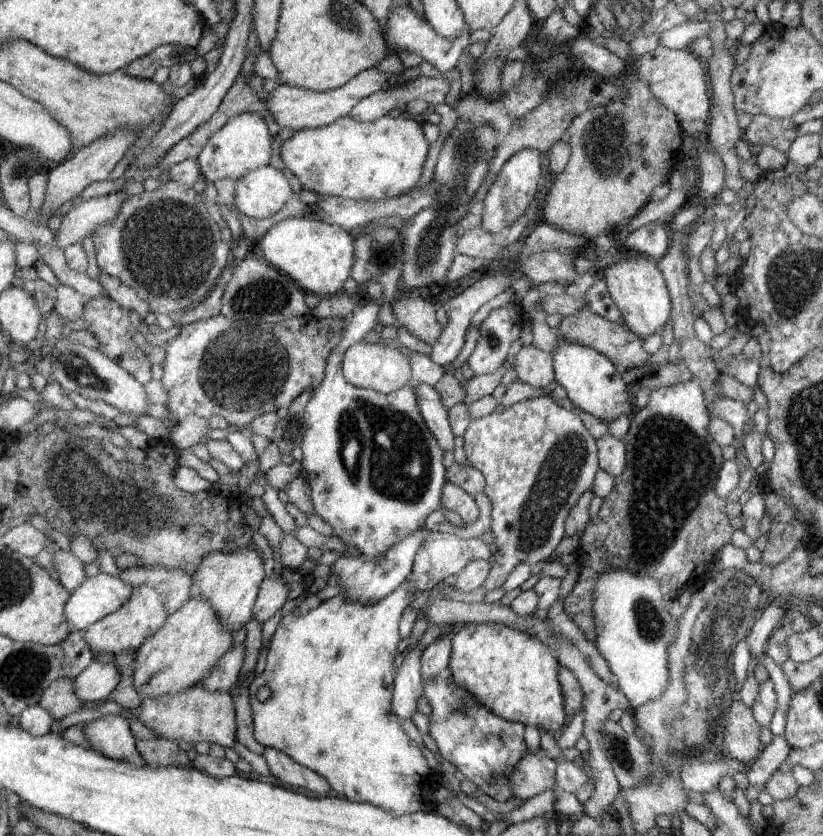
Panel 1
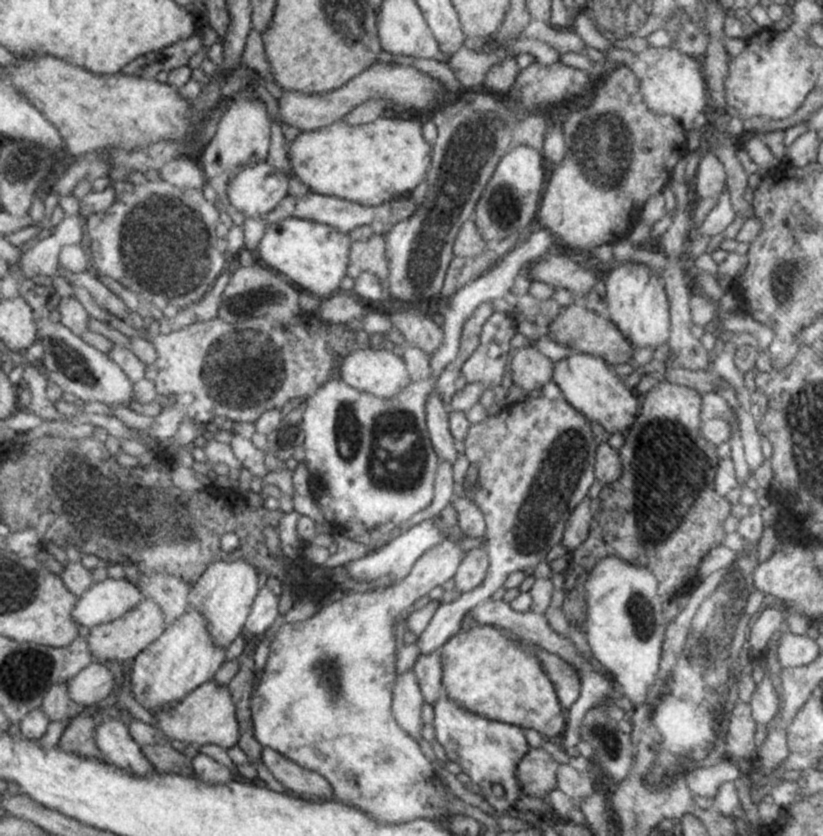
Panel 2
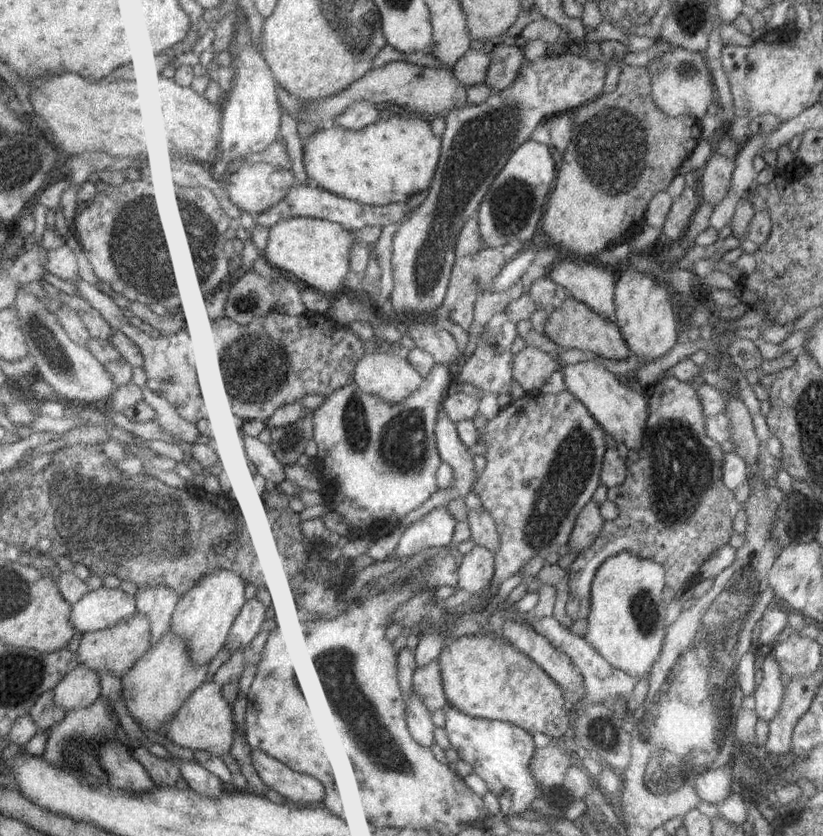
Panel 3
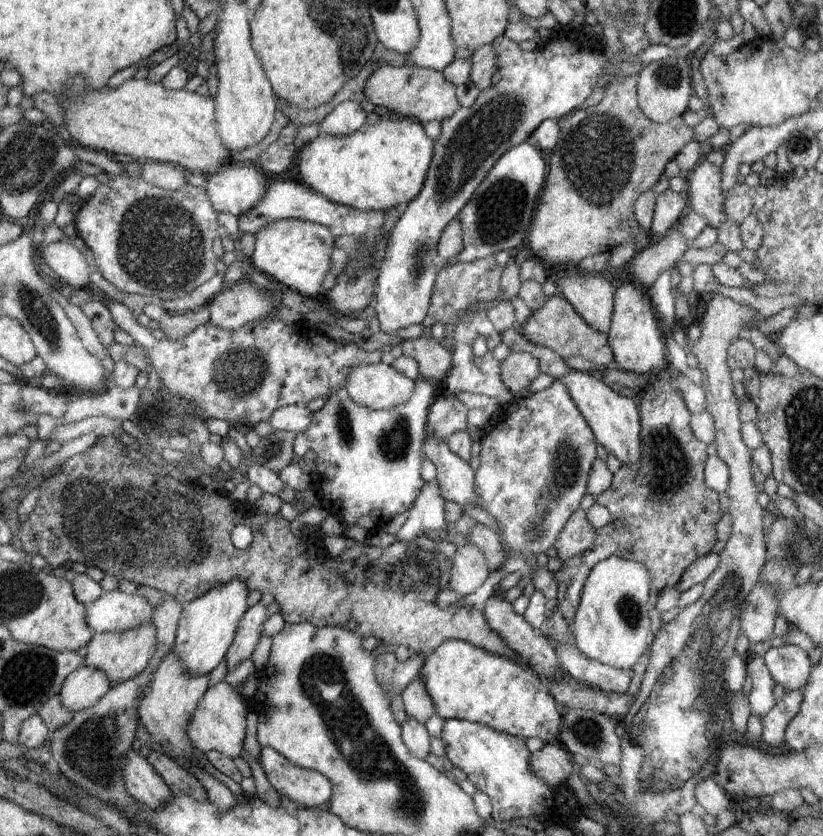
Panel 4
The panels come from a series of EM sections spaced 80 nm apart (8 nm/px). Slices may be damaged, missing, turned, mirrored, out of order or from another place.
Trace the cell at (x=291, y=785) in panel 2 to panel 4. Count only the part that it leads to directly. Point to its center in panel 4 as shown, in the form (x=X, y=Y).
(x=304, y=788)

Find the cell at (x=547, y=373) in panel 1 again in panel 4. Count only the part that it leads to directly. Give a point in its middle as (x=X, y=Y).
(x=519, y=369)

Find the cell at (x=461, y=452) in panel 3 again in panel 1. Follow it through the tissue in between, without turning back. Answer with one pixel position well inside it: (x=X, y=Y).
(x=435, y=415)

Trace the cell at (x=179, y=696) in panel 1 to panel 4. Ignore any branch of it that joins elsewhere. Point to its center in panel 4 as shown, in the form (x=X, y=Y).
(x=219, y=725)

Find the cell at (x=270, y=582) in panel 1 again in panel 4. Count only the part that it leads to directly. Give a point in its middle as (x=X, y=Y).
(x=249, y=633)

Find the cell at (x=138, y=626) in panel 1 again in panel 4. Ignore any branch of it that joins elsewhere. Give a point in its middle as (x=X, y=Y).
(x=122, y=656)

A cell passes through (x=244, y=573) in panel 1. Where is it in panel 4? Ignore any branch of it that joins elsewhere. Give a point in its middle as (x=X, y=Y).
(x=207, y=627)

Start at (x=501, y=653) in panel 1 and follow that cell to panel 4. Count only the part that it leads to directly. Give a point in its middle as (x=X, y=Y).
(x=466, y=683)

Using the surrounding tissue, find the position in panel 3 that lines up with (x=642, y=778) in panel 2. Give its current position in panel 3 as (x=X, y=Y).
(x=647, y=777)

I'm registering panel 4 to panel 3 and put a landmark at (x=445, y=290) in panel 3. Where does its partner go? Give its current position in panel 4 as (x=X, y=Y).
(x=436, y=292)

